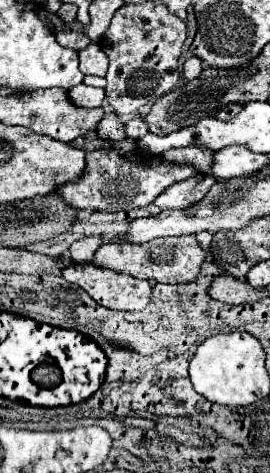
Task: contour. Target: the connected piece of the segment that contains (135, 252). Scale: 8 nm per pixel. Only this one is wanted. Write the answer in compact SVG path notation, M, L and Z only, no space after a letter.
M195 236L157 238L157 240L151 240L145 244L129 244L129 242L117 240L117 242L103 244L95 252L93 264L101 266L101 268L125 272L125 274L131 274L131 276L143 278L143 280L165 282L165 284L185 284L185 282L193 282L199 276L205 256L207 256L207 252L199 246Z

